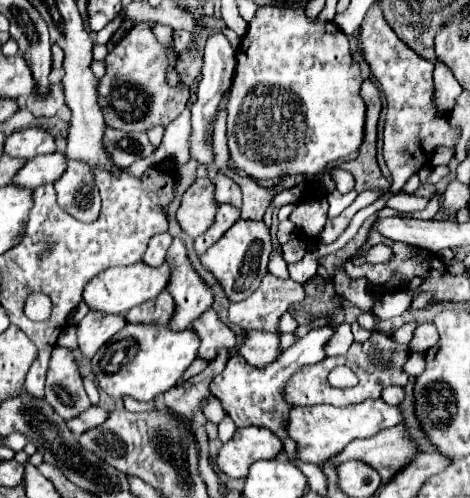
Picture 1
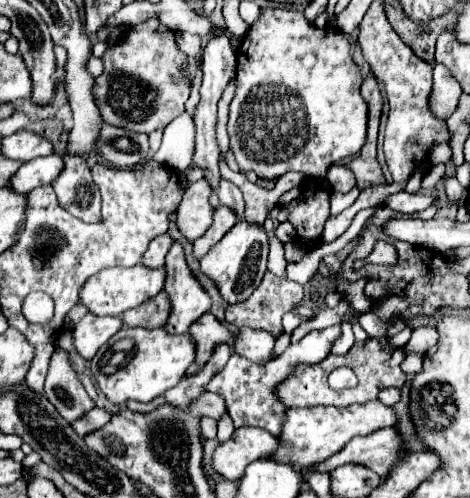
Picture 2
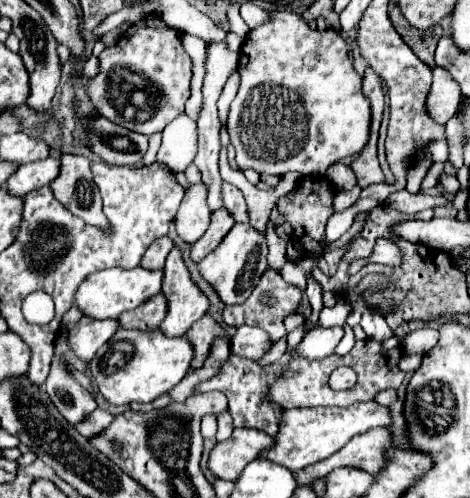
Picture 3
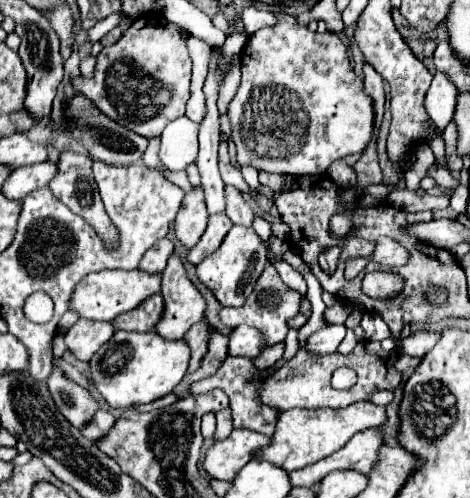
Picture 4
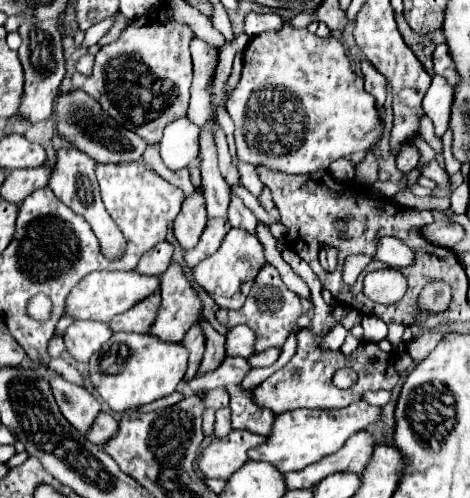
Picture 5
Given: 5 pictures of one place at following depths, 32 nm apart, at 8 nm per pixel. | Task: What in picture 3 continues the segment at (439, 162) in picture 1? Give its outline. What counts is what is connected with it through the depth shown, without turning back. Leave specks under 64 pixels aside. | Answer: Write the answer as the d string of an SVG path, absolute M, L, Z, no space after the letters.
M446 140L430 144L428 150L430 150L434 162L448 162L448 144L446 144Z

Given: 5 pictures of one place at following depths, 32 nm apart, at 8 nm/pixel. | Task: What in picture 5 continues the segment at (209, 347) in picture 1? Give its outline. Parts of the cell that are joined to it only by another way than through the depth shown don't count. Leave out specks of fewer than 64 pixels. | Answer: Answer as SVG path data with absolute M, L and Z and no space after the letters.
M194 324L186 332L182 344L190 350L188 372L186 372L186 378L184 378L184 380L190 380L196 374L196 370L200 368L200 360L202 360L202 354L204 354L204 332L200 332L200 324Z

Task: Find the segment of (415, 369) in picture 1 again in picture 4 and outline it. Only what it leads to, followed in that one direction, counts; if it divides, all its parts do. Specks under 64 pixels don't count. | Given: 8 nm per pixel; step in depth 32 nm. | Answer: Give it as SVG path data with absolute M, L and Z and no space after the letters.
M400 354L400 358L396 360L396 368L400 370L400 372L406 372L406 370L414 370L416 366L420 364L420 360L418 358L414 358L414 356L408 356L408 354Z

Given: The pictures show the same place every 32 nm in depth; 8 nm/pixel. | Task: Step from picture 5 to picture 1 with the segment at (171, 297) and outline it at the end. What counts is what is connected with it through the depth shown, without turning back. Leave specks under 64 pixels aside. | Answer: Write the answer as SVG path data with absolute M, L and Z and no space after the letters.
M180 238L172 240L168 248L166 262L172 268L172 278L168 282L168 292L176 302L176 314L170 322L172 330L188 328L202 312L206 312L214 302L212 288L194 270L186 246Z

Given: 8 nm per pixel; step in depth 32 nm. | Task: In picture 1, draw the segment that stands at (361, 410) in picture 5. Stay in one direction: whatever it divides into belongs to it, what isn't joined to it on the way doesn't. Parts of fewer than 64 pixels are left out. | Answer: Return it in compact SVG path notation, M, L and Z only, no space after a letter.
M364 400L364 404L350 404L346 408L336 406L296 406L290 412L288 418L288 434L298 444L298 456L306 462L322 464L324 460L336 456L336 452L342 452L352 440L356 438L368 438L384 428L392 428L396 424L402 424L404 416L398 406L392 406L388 402L380 400Z

